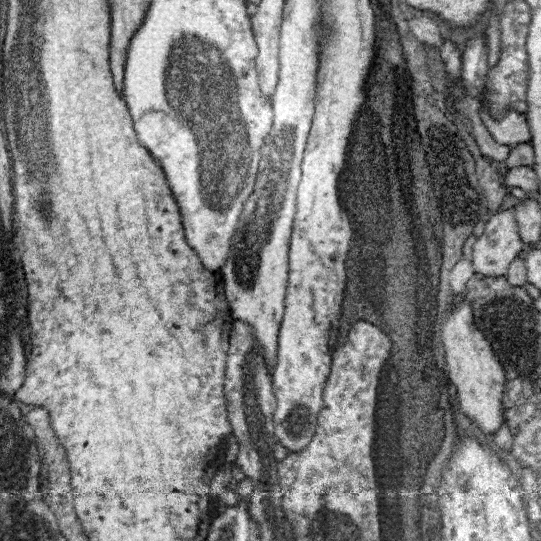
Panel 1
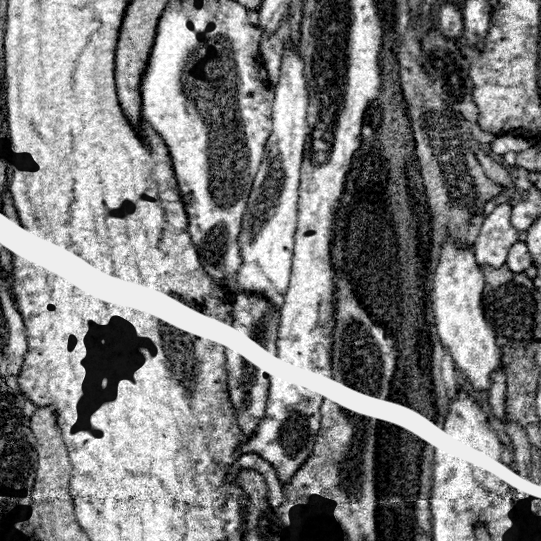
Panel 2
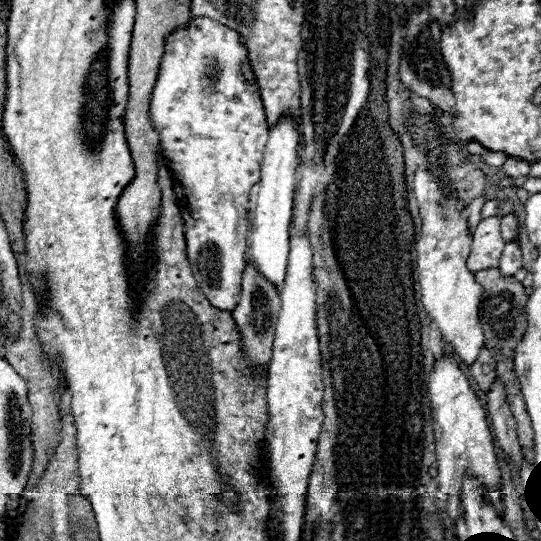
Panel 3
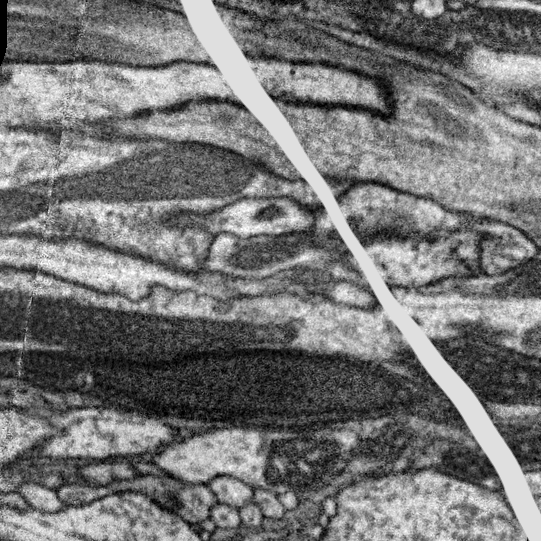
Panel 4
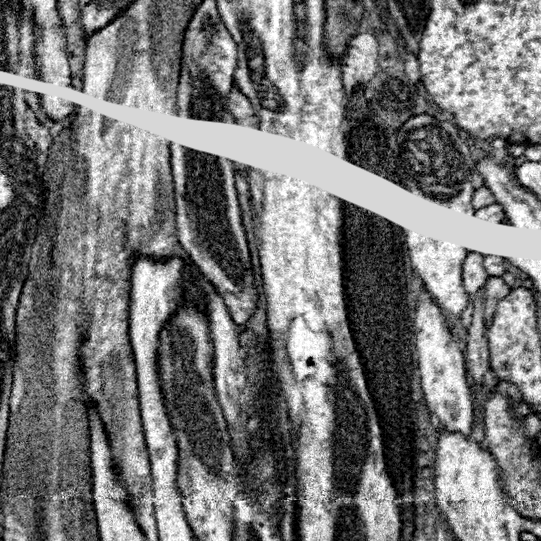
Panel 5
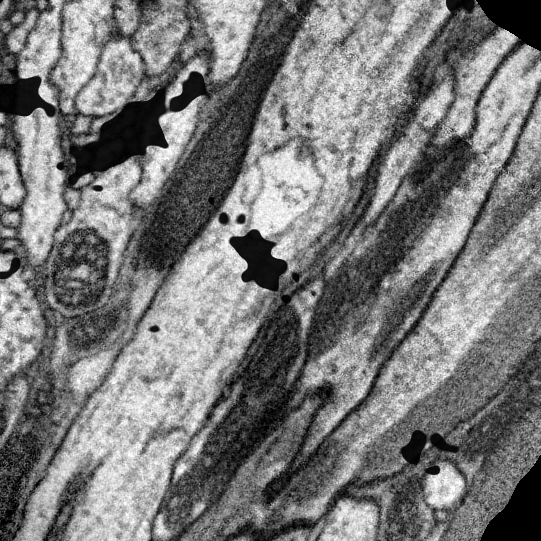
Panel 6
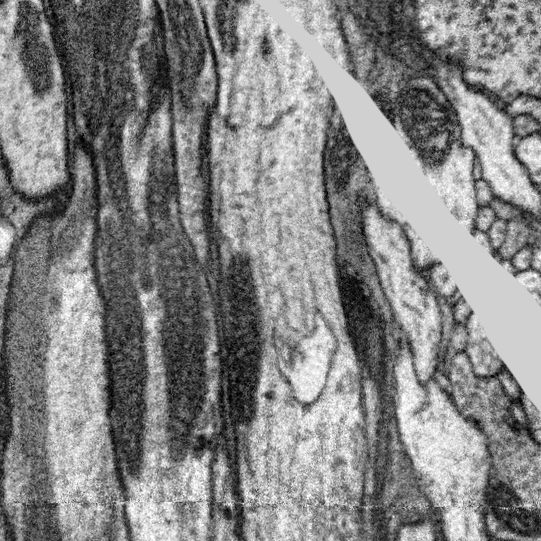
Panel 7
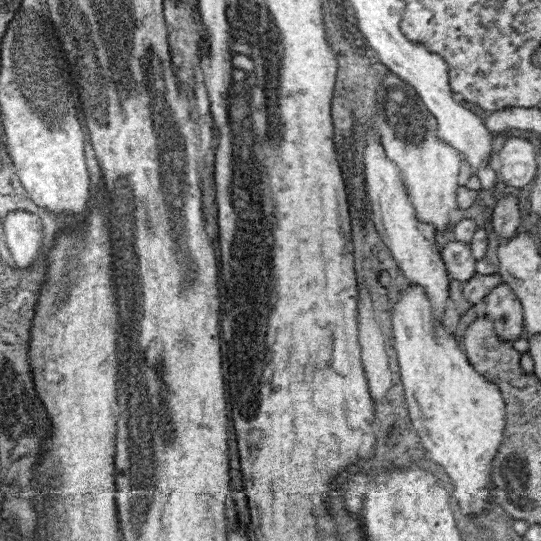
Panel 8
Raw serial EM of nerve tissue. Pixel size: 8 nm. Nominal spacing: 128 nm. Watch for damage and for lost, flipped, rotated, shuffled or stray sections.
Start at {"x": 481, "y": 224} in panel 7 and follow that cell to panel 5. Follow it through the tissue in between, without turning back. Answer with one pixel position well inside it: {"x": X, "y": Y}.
{"x": 492, "y": 215}

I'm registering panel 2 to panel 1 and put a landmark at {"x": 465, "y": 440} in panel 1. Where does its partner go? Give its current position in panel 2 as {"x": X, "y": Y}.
{"x": 468, "y": 434}

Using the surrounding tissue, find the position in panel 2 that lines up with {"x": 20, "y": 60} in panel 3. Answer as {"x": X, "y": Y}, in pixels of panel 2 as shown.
{"x": 25, "y": 51}

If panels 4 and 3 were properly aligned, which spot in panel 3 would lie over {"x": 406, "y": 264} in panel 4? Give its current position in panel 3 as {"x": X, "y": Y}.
{"x": 243, "y": 143}

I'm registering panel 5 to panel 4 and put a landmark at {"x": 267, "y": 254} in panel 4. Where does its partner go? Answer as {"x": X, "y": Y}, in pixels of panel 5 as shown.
{"x": 248, "y": 283}

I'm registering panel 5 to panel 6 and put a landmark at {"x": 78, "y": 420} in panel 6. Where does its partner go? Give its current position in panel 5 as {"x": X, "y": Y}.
{"x": 335, "y": 23}

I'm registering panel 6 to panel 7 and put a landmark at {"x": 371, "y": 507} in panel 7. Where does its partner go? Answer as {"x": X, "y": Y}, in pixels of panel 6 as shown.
{"x": 314, "y": 23}

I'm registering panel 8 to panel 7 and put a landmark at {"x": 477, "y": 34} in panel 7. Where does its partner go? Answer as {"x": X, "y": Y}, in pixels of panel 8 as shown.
{"x": 457, "y": 51}

